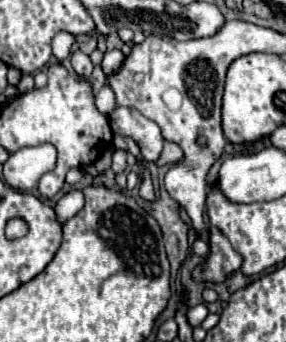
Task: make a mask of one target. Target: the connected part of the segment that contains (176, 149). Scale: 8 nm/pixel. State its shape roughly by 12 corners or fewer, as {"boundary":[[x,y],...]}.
{"boundary":[[166,142],[158,166],[176,164],[184,152],[178,144]]}

